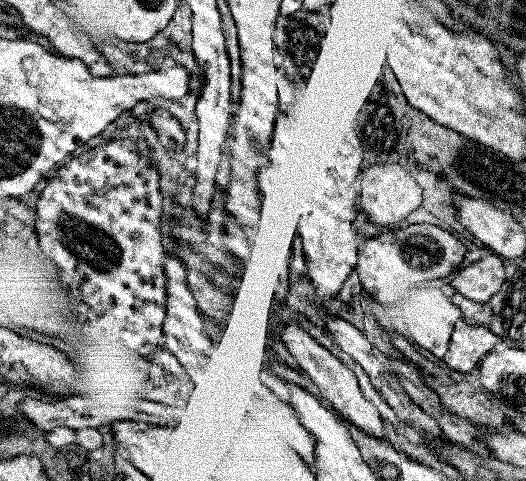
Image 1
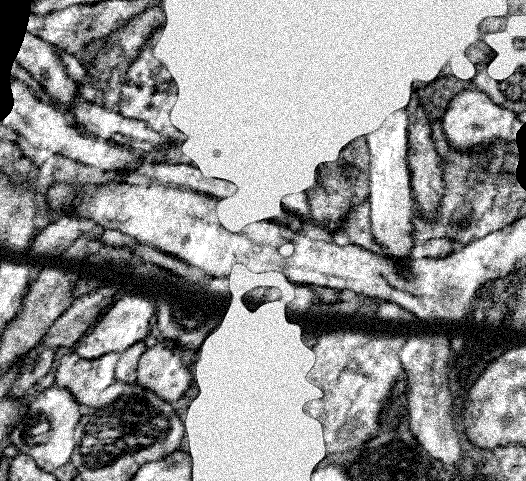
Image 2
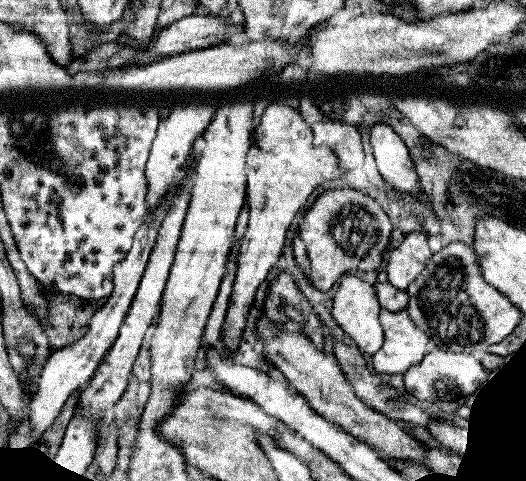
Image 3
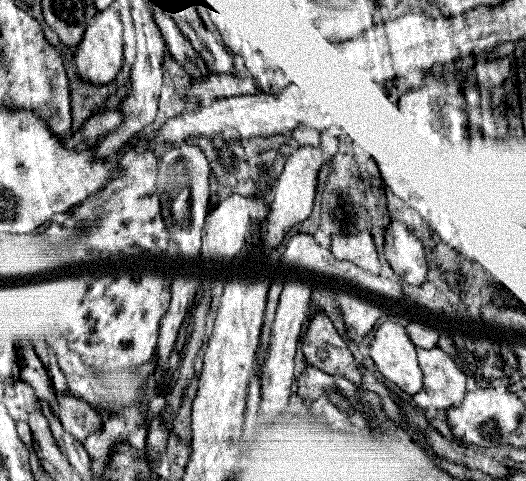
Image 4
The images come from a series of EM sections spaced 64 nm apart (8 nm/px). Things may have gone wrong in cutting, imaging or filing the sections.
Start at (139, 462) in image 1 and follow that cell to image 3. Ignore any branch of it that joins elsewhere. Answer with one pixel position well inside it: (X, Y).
(215, 431)

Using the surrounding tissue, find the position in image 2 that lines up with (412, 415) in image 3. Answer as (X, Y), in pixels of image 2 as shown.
(12, 393)

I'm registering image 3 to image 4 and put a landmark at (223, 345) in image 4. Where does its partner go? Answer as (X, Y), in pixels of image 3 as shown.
(181, 293)

